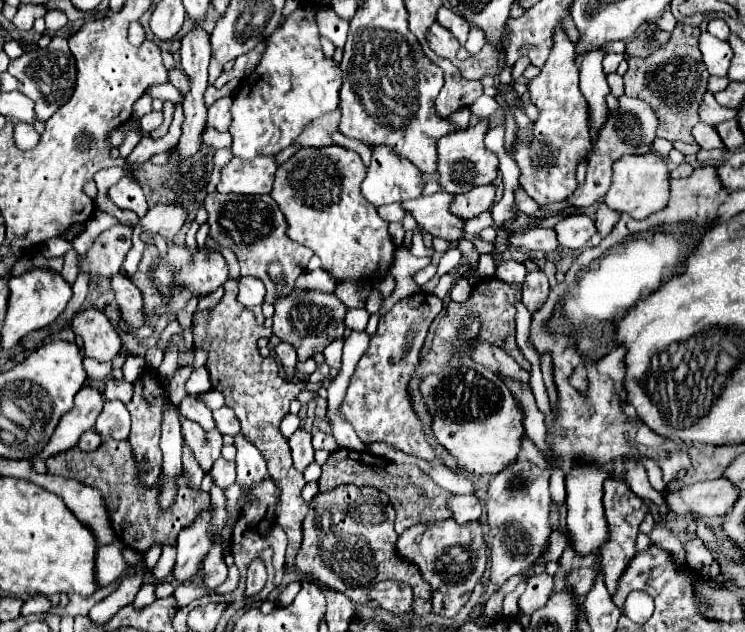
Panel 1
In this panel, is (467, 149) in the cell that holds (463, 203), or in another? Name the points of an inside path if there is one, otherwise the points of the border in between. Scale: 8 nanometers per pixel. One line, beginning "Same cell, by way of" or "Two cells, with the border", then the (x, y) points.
Two cells, with the border (454, 195), (469, 192), (472, 188), (480, 187), (481, 185), (488, 185), (494, 183)

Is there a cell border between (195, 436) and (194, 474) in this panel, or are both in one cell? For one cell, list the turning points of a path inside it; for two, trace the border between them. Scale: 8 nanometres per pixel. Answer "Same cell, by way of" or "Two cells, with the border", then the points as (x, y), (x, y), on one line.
Two cells, with the border (184, 442), (188, 445), (188, 447), (191, 448), (196, 460), (198, 461), (198, 464), (206, 473)

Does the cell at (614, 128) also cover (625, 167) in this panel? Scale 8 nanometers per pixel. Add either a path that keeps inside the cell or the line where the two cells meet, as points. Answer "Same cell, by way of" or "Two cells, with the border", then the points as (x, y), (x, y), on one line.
Two cells, with the border (602, 202), (611, 186), (615, 163), (627, 155), (642, 155), (653, 151)

